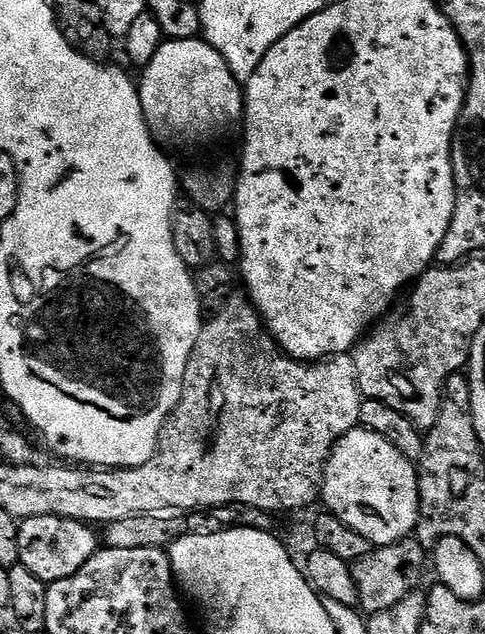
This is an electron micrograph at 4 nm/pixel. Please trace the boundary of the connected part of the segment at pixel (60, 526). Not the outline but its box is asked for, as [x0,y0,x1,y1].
[17,516,99,584]

